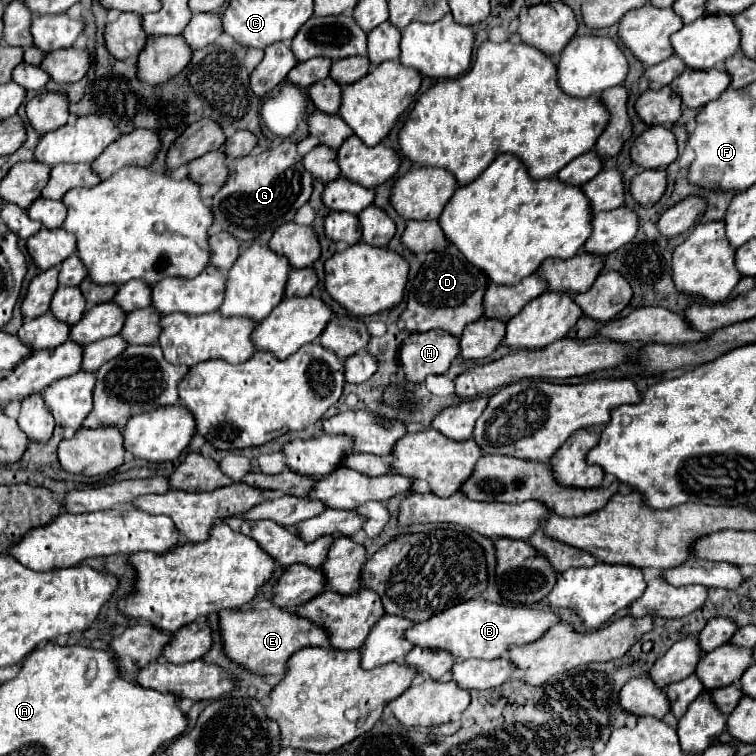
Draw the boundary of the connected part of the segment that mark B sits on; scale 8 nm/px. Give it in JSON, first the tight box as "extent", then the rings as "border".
{"extent":[405,599,559,661],"border":[[[471,599],[461,605],[455,605],[447,609],[445,613],[439,613],[437,617],[431,617],[429,621],[415,623],[405,631],[405,639],[413,645],[427,647],[427,649],[443,649],[451,653],[457,661],[463,659],[497,659],[507,653],[511,645],[525,645],[531,641],[537,641],[545,629],[555,625],[559,617],[551,611],[537,611],[527,605],[497,605],[489,603],[485,599]]]}

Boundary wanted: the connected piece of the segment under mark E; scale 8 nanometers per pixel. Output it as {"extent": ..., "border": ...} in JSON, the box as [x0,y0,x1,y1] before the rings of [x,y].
{"extent":[219,607,327,675],"border":[[[271,607],[263,611],[221,611],[219,629],[225,655],[239,667],[259,675],[281,675],[287,665],[287,657],[303,647],[325,647],[327,633],[321,627],[297,617],[291,611]]]}

